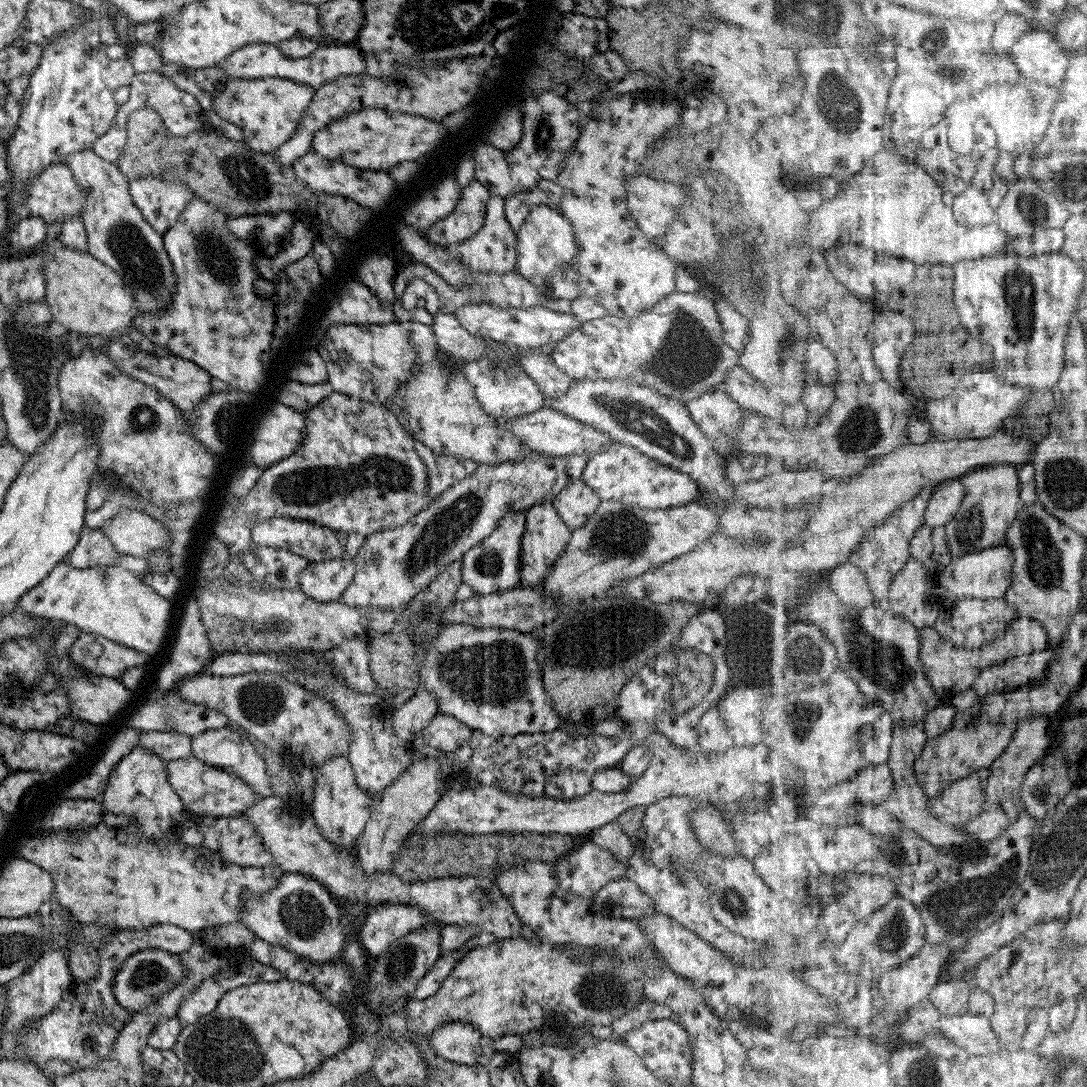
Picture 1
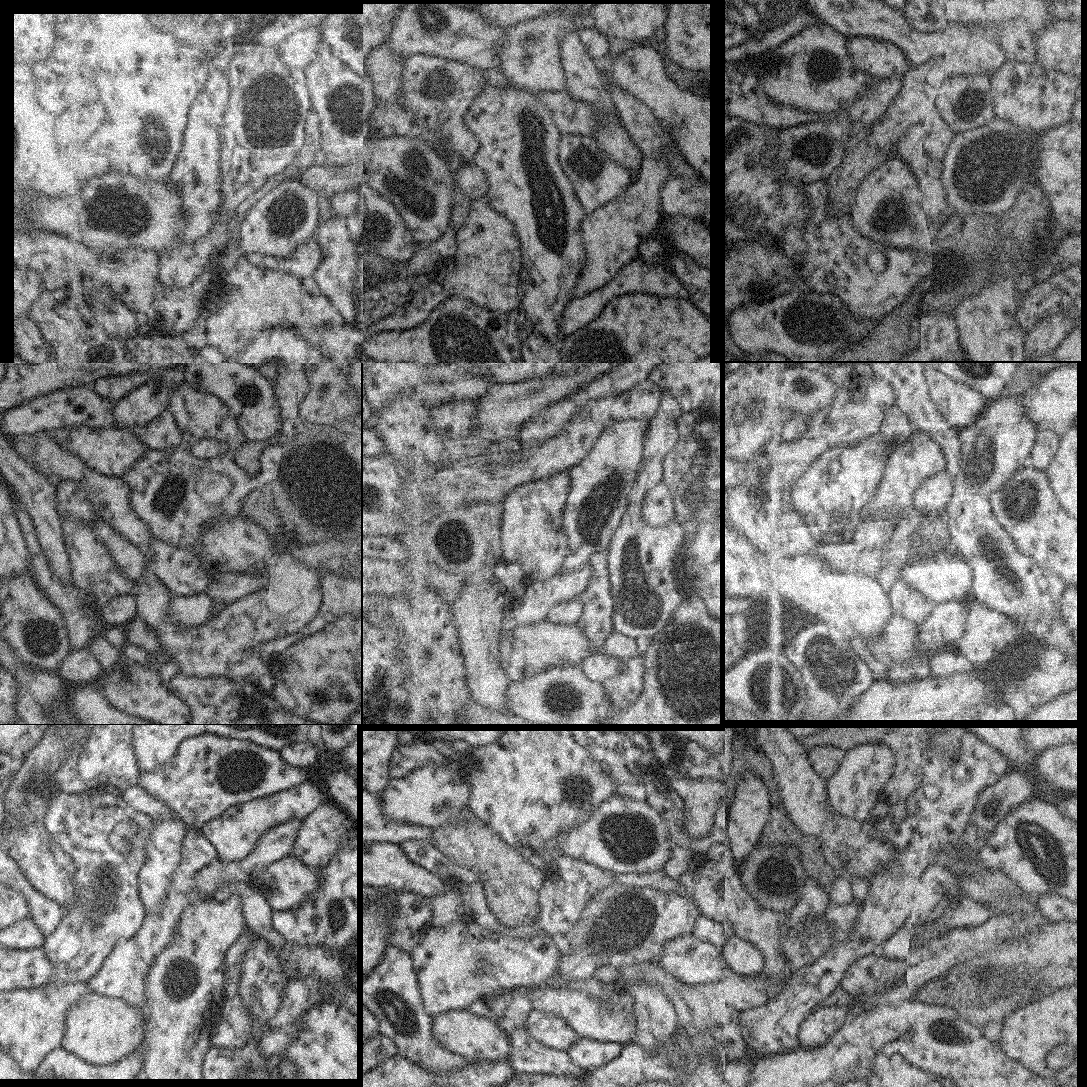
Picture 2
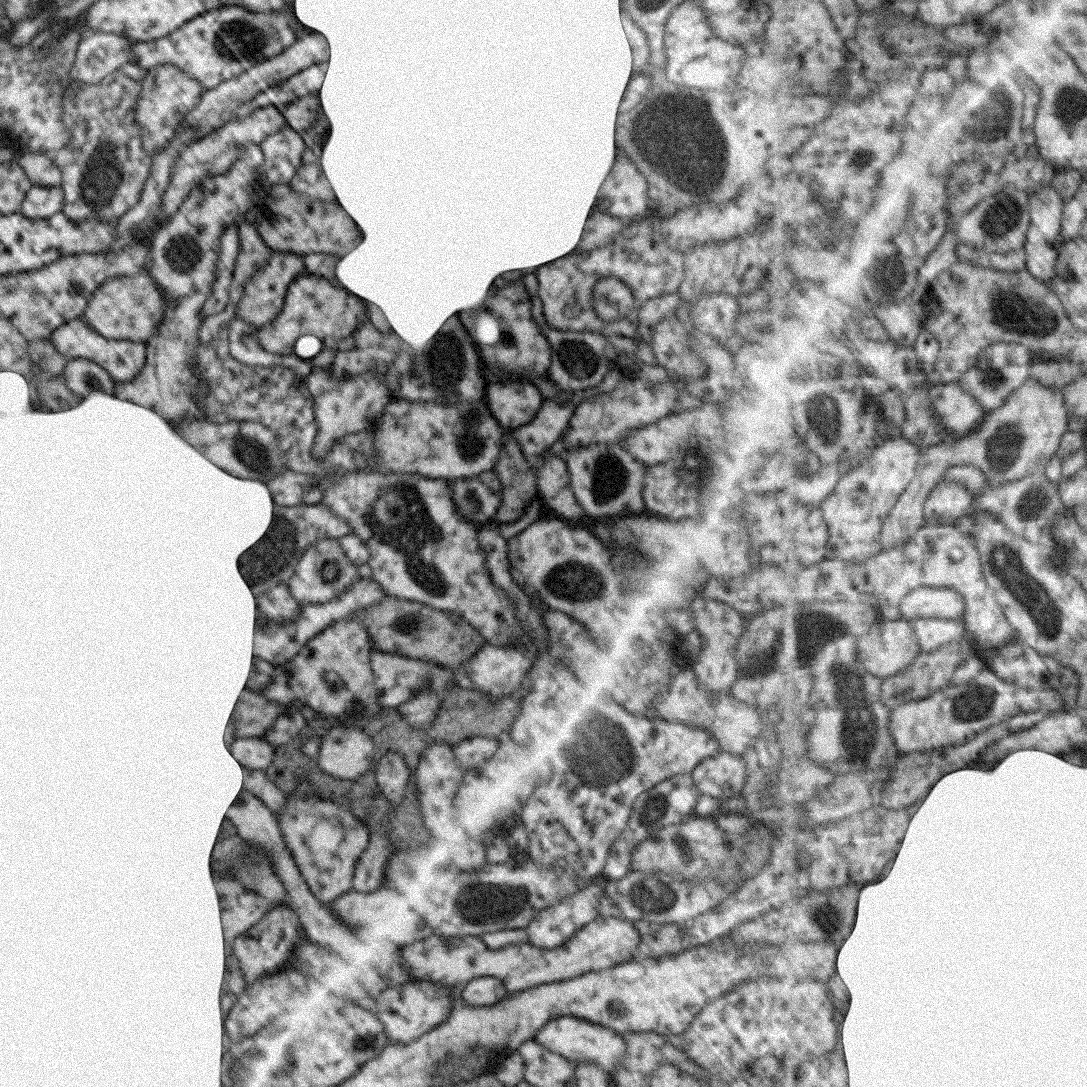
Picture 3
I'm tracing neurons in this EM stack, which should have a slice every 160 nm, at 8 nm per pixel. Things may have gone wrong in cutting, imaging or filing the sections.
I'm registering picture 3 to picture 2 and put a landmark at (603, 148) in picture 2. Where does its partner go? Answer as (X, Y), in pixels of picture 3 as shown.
(251, 860)

